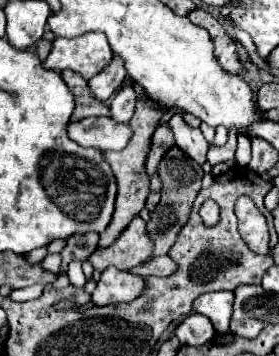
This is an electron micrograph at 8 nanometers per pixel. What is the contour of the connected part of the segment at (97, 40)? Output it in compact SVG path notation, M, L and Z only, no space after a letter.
M89 32L81 38L57 38L53 42L53 48L43 62L49 70L75 70L85 80L93 78L97 72L107 66L113 52L107 44L107 38L101 32Z

